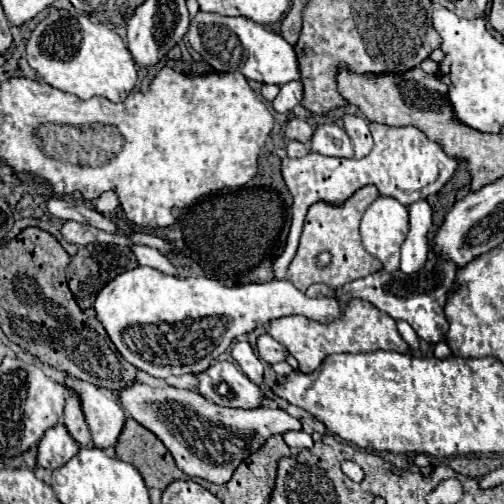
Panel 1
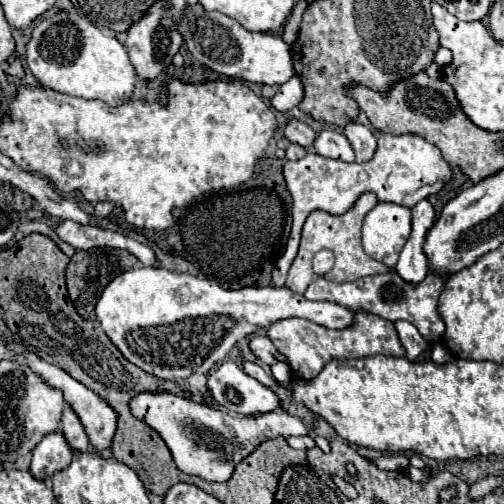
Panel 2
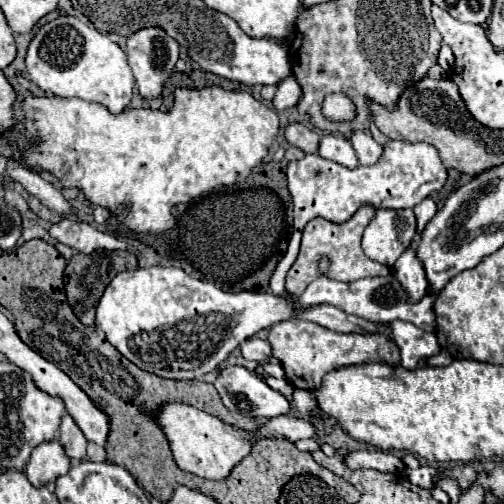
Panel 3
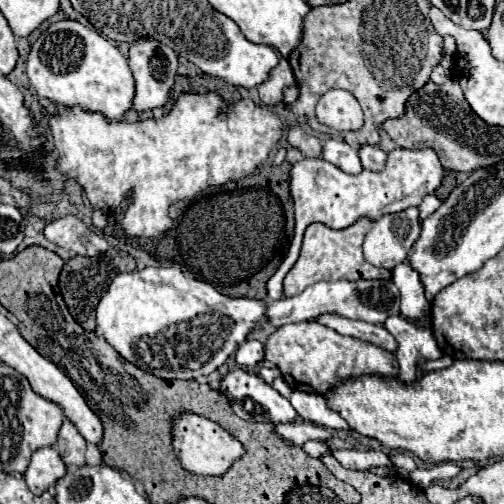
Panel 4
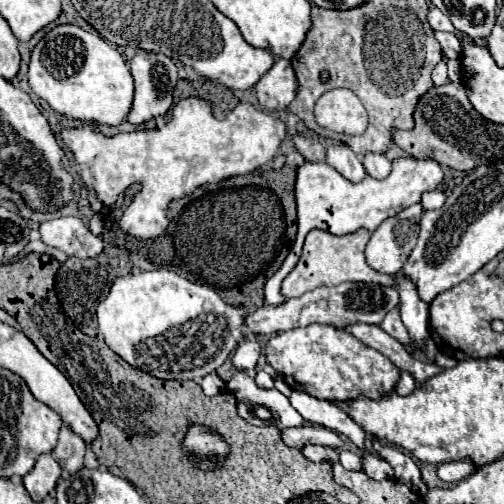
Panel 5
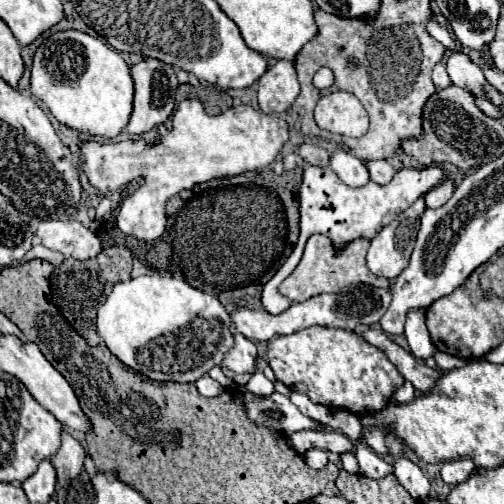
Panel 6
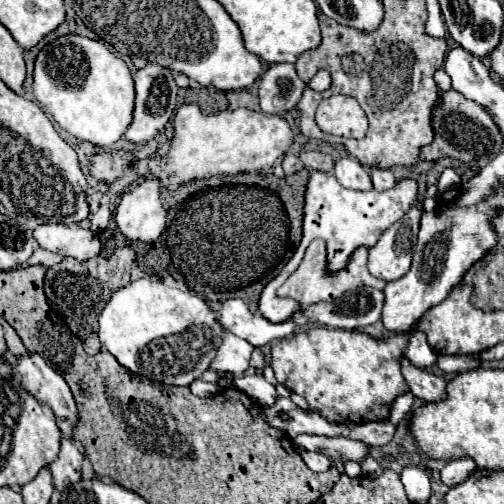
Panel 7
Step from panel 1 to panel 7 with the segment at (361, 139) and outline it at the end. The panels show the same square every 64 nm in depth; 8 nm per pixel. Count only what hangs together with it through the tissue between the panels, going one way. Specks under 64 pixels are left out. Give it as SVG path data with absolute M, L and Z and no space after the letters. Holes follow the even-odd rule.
M372 168L372 182L374 182L374 188L378 192L390 190L396 184L394 174L390 170L380 170L380 168Z

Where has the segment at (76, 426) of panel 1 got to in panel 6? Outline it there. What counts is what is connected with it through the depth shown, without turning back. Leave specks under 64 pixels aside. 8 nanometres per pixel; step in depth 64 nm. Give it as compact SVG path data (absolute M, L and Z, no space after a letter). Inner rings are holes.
M62 432L62 446L60 446L58 454L50 460L56 470L60 486L64 486L66 480L74 480L80 476L84 456L86 456L86 452L84 452L82 444L76 438L72 438L68 432Z

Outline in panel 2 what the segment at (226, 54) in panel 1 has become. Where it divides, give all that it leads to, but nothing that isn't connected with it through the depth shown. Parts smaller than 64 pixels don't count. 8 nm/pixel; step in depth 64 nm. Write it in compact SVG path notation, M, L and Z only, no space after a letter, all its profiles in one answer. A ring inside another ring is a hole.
M200 4L186 6L184 16L178 24L178 32L182 34L190 54L200 64L228 78L240 78L252 84L280 86L294 76L290 46L280 36L264 32L248 32L242 28L240 22L222 12L206 12Z

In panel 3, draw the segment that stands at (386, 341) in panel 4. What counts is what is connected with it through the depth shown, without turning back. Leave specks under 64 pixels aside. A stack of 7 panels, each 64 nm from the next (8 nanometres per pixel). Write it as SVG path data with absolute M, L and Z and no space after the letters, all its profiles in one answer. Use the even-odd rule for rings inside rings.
M148 266L120 272L108 284L96 306L96 328L100 328L106 334L106 340L140 370L174 380L202 378L216 370L240 342L252 338L258 330L288 318L304 318L342 334L374 334L378 330L376 324L360 320L358 316L348 316L346 312L340 312L340 308L326 304L310 308L308 312L292 312L292 300L294 298L290 296L272 296L270 292L246 290L228 294L212 282L184 274L180 268ZM148 340L156 344L154 352L160 350L162 360L166 360L174 372L148 370Z

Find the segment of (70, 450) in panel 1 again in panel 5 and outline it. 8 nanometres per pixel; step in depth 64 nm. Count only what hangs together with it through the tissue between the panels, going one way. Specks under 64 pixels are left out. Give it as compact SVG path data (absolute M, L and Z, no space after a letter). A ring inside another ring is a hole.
M44 454L34 464L34 470L24 476L24 488L34 502L42 502L54 490L60 474L62 468L56 464L52 454Z

